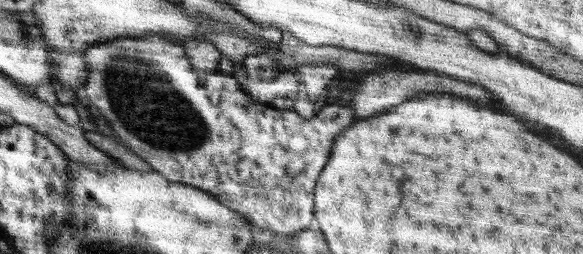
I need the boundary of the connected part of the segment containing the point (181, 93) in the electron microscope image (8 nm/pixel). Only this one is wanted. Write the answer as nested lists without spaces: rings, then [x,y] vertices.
[[[147,33],[123,36],[110,41],[92,43],[84,50],[84,61],[88,66],[88,75],[84,87],[90,103],[95,105],[100,114],[106,118],[112,131],[124,142],[126,148],[145,160],[147,164],[150,164],[153,171],[159,171],[167,180],[185,183],[215,195],[225,206],[249,219],[253,226],[263,230],[271,230],[278,235],[278,238],[293,236],[299,230],[302,231],[307,228],[315,220],[315,184],[317,184],[317,178],[319,178],[321,170],[325,168],[325,164],[329,160],[331,138],[337,138],[343,130],[347,130],[351,124],[357,121],[351,107],[343,106],[343,104],[327,104],[319,112],[316,112],[310,120],[306,120],[295,110],[276,109],[271,106],[271,103],[254,101],[226,67],[213,74],[208,74],[208,76],[200,76],[198,70],[191,64],[183,43],[164,38],[159,34]]]

